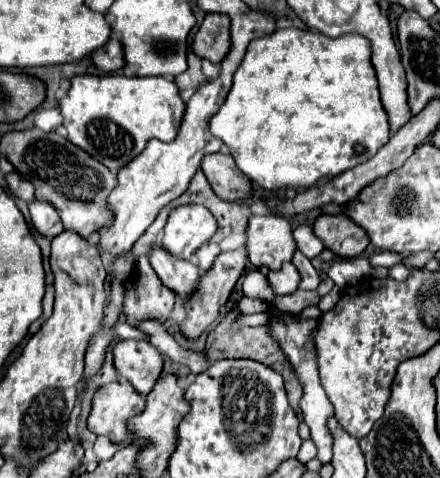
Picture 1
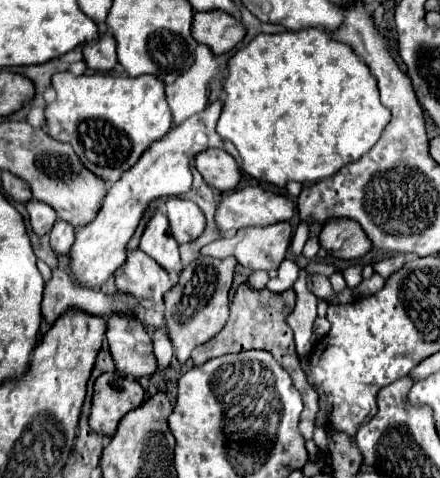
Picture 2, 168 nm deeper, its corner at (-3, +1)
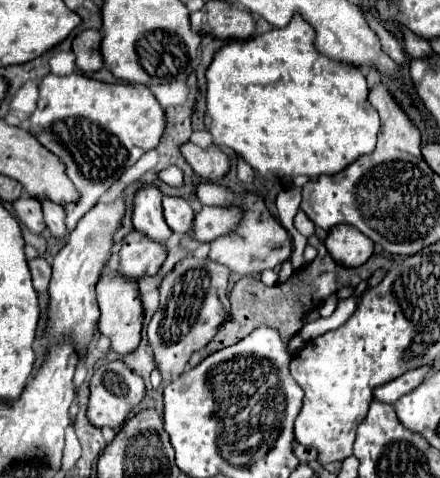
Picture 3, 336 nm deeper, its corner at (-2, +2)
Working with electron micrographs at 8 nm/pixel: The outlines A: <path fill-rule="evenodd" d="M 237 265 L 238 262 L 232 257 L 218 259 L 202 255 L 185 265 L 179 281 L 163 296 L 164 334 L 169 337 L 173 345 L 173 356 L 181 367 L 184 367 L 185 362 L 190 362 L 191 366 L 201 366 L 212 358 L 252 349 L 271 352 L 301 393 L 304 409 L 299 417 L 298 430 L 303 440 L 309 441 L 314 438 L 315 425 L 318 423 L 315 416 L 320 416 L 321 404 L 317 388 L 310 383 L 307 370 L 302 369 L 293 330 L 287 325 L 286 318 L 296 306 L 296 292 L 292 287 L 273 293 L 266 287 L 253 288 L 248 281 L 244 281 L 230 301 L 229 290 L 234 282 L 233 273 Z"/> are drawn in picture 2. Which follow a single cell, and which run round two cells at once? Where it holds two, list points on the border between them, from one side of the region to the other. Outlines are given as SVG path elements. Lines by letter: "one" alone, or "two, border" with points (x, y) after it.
A: two, border (230, 301), (229, 315), (223, 327), (210, 339), (200, 343), (190, 353), (190, 361)

